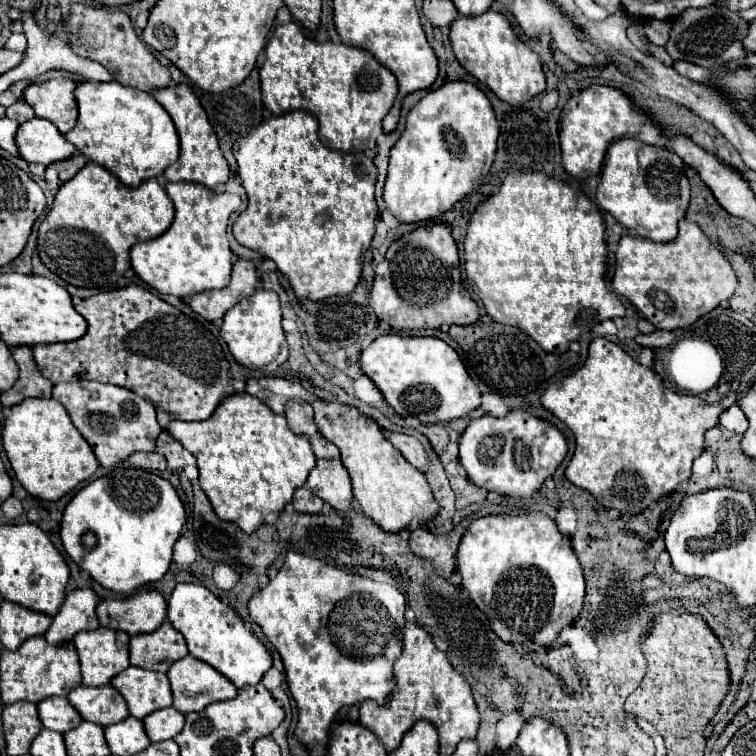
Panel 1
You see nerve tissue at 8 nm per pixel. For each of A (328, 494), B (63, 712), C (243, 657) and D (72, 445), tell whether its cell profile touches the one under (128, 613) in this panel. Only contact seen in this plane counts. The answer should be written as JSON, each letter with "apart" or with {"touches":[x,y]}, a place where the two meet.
{"A":"apart","B":"apart","C":{"touches":[167,609]},"D":"apart"}

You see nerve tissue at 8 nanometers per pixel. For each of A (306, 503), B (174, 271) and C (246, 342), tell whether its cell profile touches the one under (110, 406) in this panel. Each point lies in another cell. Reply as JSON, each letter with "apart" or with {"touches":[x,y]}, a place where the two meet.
{"A":"apart","B":"apart","C":"apart"}

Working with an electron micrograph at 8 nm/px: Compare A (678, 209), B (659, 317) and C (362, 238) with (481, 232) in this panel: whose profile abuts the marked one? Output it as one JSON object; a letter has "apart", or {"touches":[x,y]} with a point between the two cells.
{"A":{"touches":[597,204]},"B":{"touches":[616,293]},"C":"apart"}

